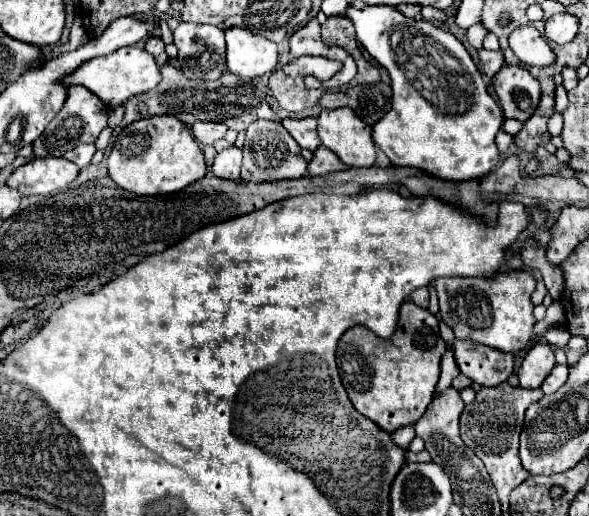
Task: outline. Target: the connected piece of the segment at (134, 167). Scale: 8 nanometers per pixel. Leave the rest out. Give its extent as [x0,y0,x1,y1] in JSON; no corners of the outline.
[108,116,206,196]

